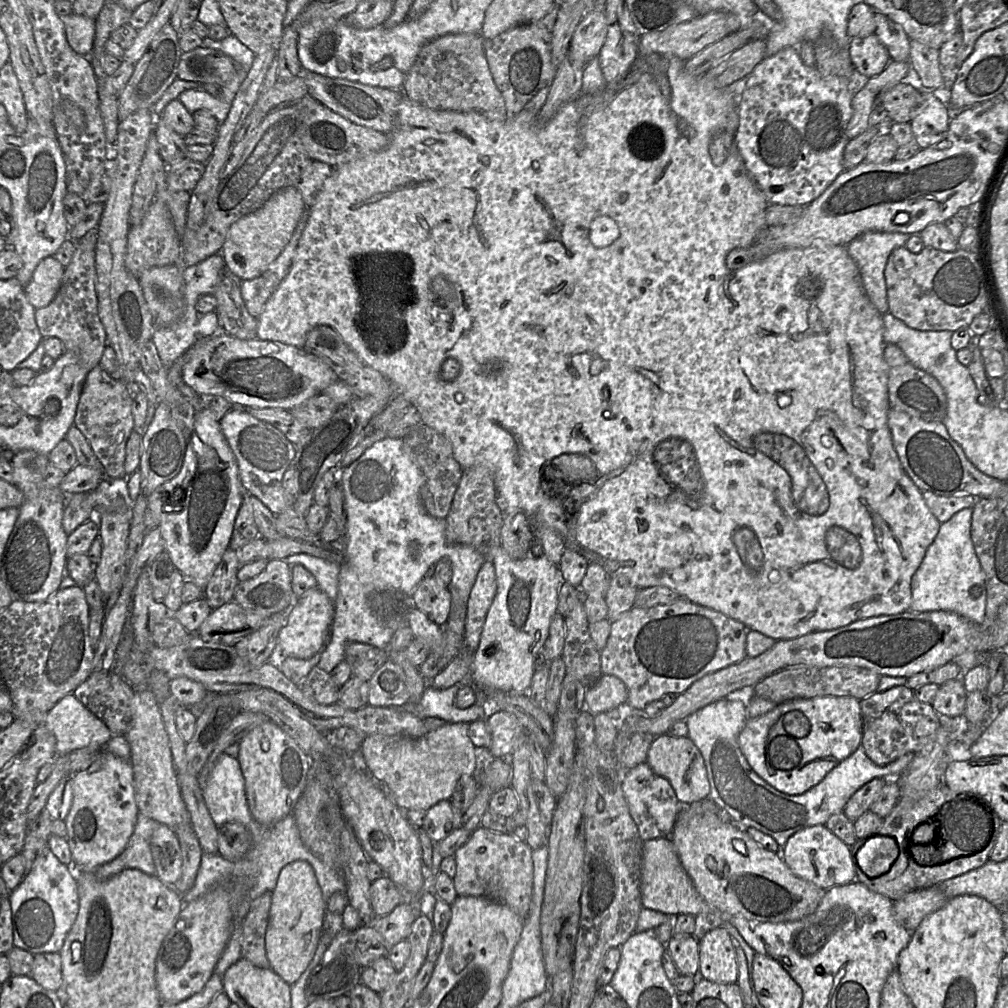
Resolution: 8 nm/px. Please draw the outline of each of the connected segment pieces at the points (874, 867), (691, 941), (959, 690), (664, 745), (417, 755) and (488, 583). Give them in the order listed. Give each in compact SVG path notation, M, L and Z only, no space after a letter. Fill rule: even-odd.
M878 834L858 839L850 847L853 862L869 877L886 874L899 855L897 842L890 836Z
M693 935L673 936L666 945L680 974L698 977L699 940Z
M951 679L939 686L931 705L941 717L963 718L967 695L963 680Z
M669 733L656 736L649 748L646 762L657 775L670 782L683 806L709 797L710 783L703 756L687 736L675 737Z
M446 723L420 738L372 734L365 737L361 750L371 776L388 785L395 794L397 804L401 809L428 811L439 801L451 799L456 783L461 776L473 776L477 766L478 749L469 738L468 728L469 723Z
M490 560L482 564L467 602L465 645L473 652L479 645L487 612L497 592L495 568Z

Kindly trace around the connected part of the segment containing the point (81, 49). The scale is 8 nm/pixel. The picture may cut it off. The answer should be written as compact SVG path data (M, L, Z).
M75 13L62 19L65 24L66 38L71 48L80 55L89 55L93 50L95 19Z

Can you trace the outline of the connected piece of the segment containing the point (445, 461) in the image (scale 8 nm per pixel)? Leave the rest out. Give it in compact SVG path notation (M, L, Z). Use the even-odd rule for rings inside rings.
M422 422L403 438L403 449L421 470L424 483L420 500L426 513L434 518L446 519L462 475L462 468L454 458L451 442L441 433Z

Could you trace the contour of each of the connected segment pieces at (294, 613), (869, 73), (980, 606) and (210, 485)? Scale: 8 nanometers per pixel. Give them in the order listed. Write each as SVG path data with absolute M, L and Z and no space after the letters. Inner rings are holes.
M318 586L296 598L286 613L285 624L279 631L277 647L283 657L308 659L321 651L334 617L334 602Z
M875 33L866 37L851 38L848 52L854 68L869 78L882 73L891 61L886 47Z
M973 507L964 508L948 521L941 523L937 536L912 577L911 611L942 610L956 613L977 625L985 622L987 602L985 573L971 539L972 513Z
M204 407L195 413L194 427L187 441L181 470L174 478L157 487L147 500L147 508L158 517L158 528L165 542L164 551L170 556L175 568L203 590L229 547L244 494L238 464L221 430L220 422L209 408Z

